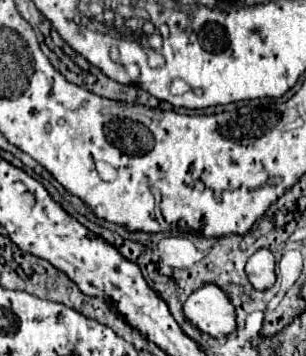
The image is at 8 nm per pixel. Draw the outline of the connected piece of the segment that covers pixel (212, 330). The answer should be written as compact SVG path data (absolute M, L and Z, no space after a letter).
M206 284L196 289L183 306L183 312L188 321L211 337L222 340L236 330L236 312L227 294L218 285Z

